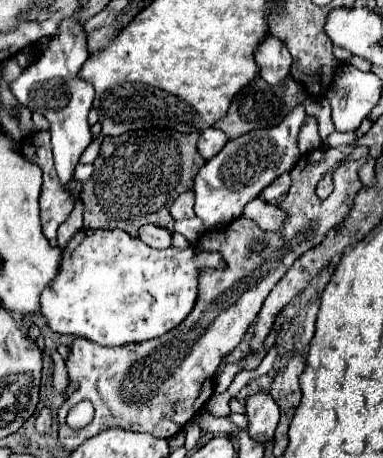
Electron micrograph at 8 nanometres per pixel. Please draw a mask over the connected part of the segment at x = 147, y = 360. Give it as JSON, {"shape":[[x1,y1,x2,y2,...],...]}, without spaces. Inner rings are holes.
{"shape":[[324,147,308,151,290,171,292,185,288,195,276,203,286,213,286,221,280,231,262,231,252,219,246,217,234,219,222,229,206,231,198,239,196,251,216,249,222,253,222,257,226,257,228,269,198,271,198,299,194,309,166,335,122,347,100,347,88,339,76,339,70,347,66,369,70,381,78,381,78,391,74,391,64,401,62,411,58,411,60,423,66,423,66,415,72,405,88,399,94,405,94,415,110,413,112,427,118,425,130,431,150,433,160,439,176,435,212,397,214,373,222,363,222,357,234,351,244,339,270,289,282,279,282,275,286,275,298,255,306,253,310,247,316,247,326,233,336,227,336,223,342,223,346,211,350,211,350,203,354,203,354,195,362,189,356,171,364,163,366,159,342,163,334,173,334,191,322,201,316,195,316,183,332,167,332,149],[250,239,266,239,268,245,264,251,252,253]]}

